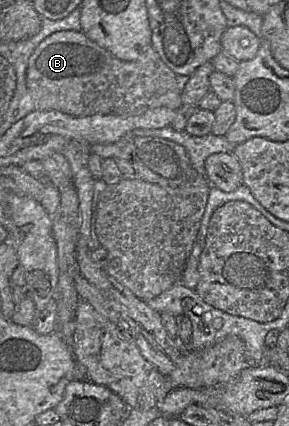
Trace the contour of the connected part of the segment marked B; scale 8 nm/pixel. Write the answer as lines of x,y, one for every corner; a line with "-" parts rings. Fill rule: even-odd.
64,30
49,35
37,46
28,61
26,86
38,111
55,110
74,117
96,114
128,117
158,107
174,111
180,108
183,103
176,77
151,45
136,60
124,61
90,40
82,31

